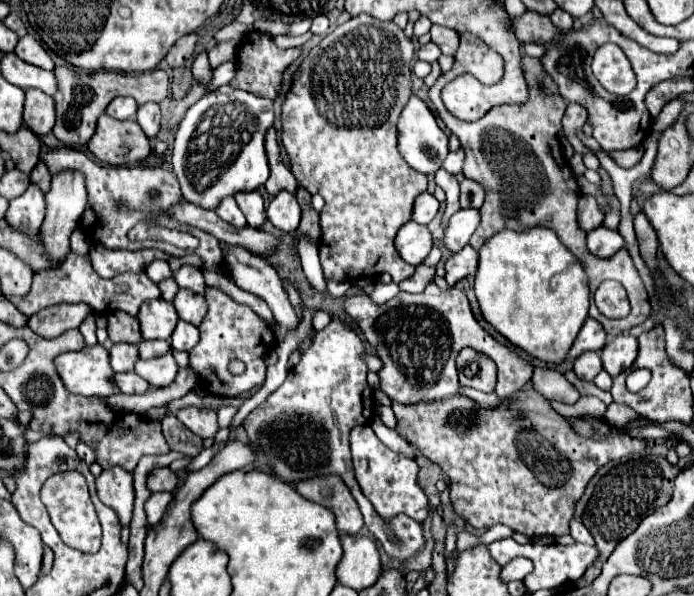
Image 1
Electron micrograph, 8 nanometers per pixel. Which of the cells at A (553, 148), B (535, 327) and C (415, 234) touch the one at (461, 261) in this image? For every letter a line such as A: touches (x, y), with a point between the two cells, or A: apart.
A: touches (473, 247)
B: touches (477, 264)
C: apart

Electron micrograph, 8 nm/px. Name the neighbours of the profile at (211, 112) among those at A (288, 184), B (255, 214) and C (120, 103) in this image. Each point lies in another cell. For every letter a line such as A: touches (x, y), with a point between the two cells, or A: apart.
A: touches (266, 154)
B: touches (244, 190)
C: apart

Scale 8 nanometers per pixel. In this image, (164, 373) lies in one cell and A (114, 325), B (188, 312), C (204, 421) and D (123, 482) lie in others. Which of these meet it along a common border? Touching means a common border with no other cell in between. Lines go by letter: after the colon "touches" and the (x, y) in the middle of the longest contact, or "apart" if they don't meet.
A: apart
B: apart
C: apart
D: apart

